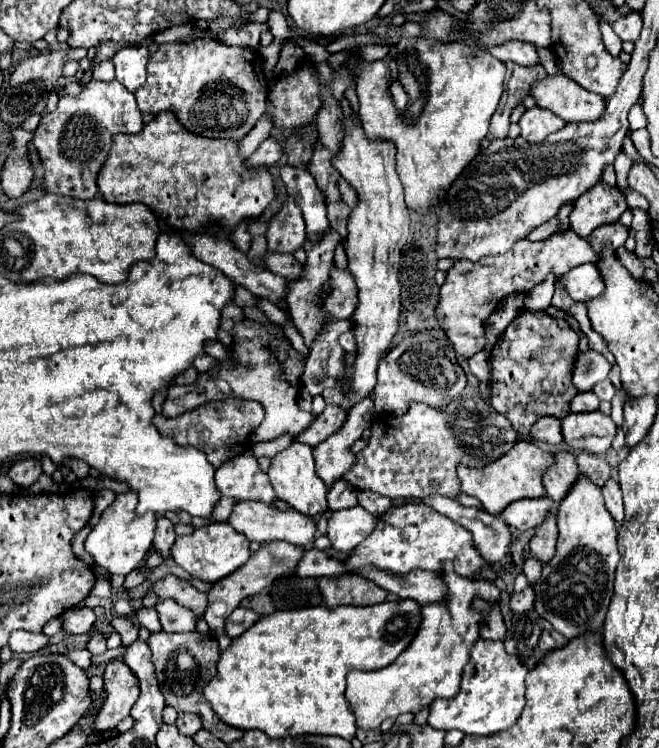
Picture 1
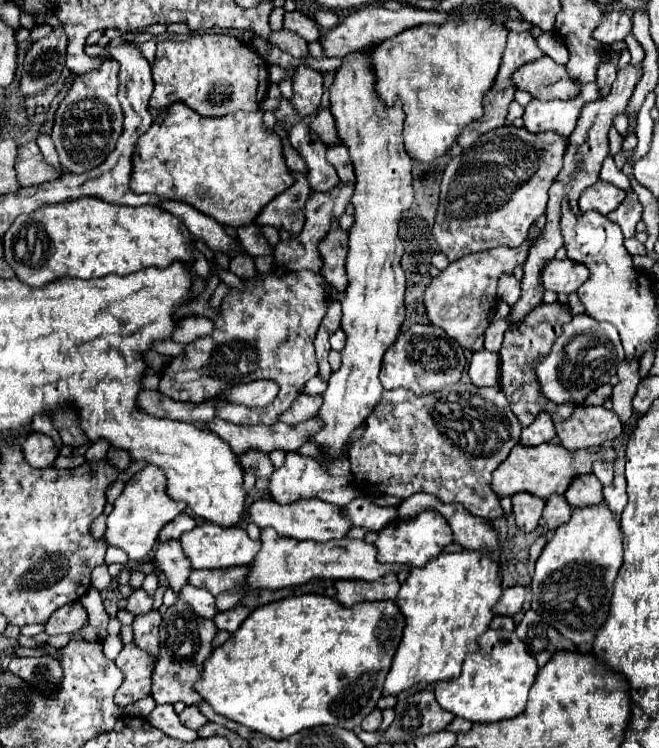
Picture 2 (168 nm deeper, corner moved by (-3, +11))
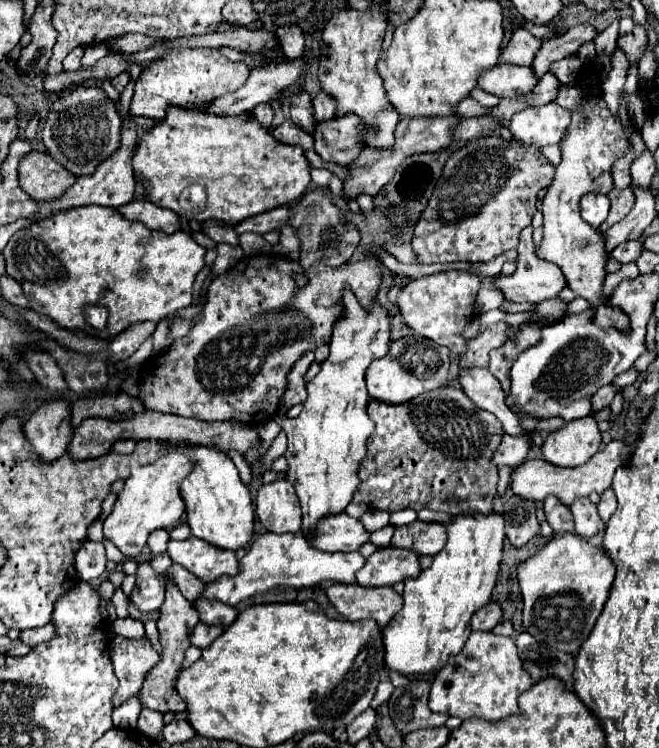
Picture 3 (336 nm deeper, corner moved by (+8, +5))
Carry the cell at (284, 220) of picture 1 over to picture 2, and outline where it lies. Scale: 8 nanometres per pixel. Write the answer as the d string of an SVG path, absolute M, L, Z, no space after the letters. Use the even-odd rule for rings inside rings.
M295 173L295 183L275 197L255 219L257 225L273 225L285 229L291 235L301 233L305 223L305 203L311 195L307 179L301 173Z

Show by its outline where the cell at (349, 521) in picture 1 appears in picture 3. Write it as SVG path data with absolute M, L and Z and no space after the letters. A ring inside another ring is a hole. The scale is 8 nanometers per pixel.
M368 509L362 517L360 517L362 525L368 531L378 531L382 527L386 527L390 523L390 513L388 511L376 511L376 509Z

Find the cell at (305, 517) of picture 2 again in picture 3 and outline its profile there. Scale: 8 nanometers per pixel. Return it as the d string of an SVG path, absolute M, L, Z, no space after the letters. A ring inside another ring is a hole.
M346 513L324 517L318 523L316 535L308 537L308 543L320 551L358 551L370 541L370 533L364 529L360 519L348 517Z

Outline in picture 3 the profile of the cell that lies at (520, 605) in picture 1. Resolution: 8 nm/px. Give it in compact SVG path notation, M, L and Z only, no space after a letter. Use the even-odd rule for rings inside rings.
M488 603L482 609L478 609L470 619L472 631L492 631L494 625L498 625L502 619L502 609L498 603Z

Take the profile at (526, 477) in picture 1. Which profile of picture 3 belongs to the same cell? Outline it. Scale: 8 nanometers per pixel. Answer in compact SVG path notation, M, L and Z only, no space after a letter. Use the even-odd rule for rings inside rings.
M612 441L604 451L598 451L588 463L574 467L574 469L562 469L556 465L550 465L548 461L528 461L522 463L520 467L514 469L512 475L512 491L524 499L544 499L546 495L556 495L562 503L572 505L574 499L580 497L588 497L590 493L598 493L602 495L604 489L610 489L612 485L612 477L616 473L618 467L624 467L630 463L630 455L632 455L632 447L626 445L624 441Z

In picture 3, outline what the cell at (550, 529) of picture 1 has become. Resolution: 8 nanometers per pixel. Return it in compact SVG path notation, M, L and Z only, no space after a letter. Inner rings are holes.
M548 495L544 499L544 511L546 511L546 521L550 523L554 533L562 535L562 533L574 531L572 513L568 511L568 505L560 503L560 499L556 499L554 495Z

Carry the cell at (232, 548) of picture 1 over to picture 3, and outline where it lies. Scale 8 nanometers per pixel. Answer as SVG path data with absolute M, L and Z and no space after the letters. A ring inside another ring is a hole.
M190 535L184 541L168 541L168 555L172 563L186 567L200 581L210 583L220 575L236 575L238 559L234 551L218 549L198 537Z

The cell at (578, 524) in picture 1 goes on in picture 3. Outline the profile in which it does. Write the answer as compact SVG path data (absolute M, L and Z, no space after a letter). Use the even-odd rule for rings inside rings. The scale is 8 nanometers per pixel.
M576 533L554 537L542 551L518 565L524 629L542 643L556 647L556 651L576 655L608 601L614 571L610 557Z

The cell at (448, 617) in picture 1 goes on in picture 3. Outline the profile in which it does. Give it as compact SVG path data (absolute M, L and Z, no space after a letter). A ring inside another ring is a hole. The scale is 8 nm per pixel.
M496 511L490 515L460 513L446 525L446 547L434 555L432 565L416 579L404 581L404 607L384 629L384 659L392 671L418 675L438 671L450 655L456 655L468 635L472 615L490 601L504 545L504 517Z

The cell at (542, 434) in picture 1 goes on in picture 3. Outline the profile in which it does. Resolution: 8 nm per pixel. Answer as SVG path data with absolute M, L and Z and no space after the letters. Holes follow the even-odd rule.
M504 435L502 437L502 443L498 445L494 457L492 457L492 463L496 467L500 465L512 465L512 467L518 467L526 455L530 451L530 443L526 437L512 437L512 435Z

